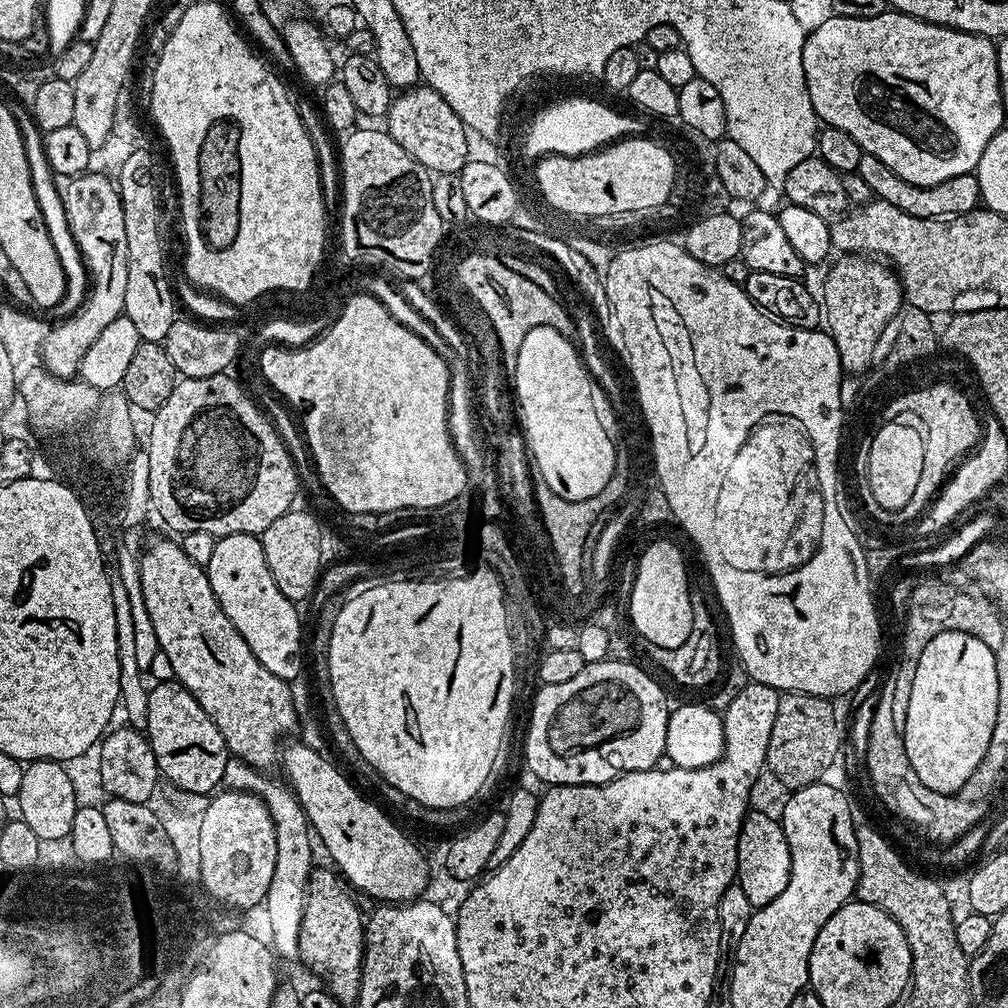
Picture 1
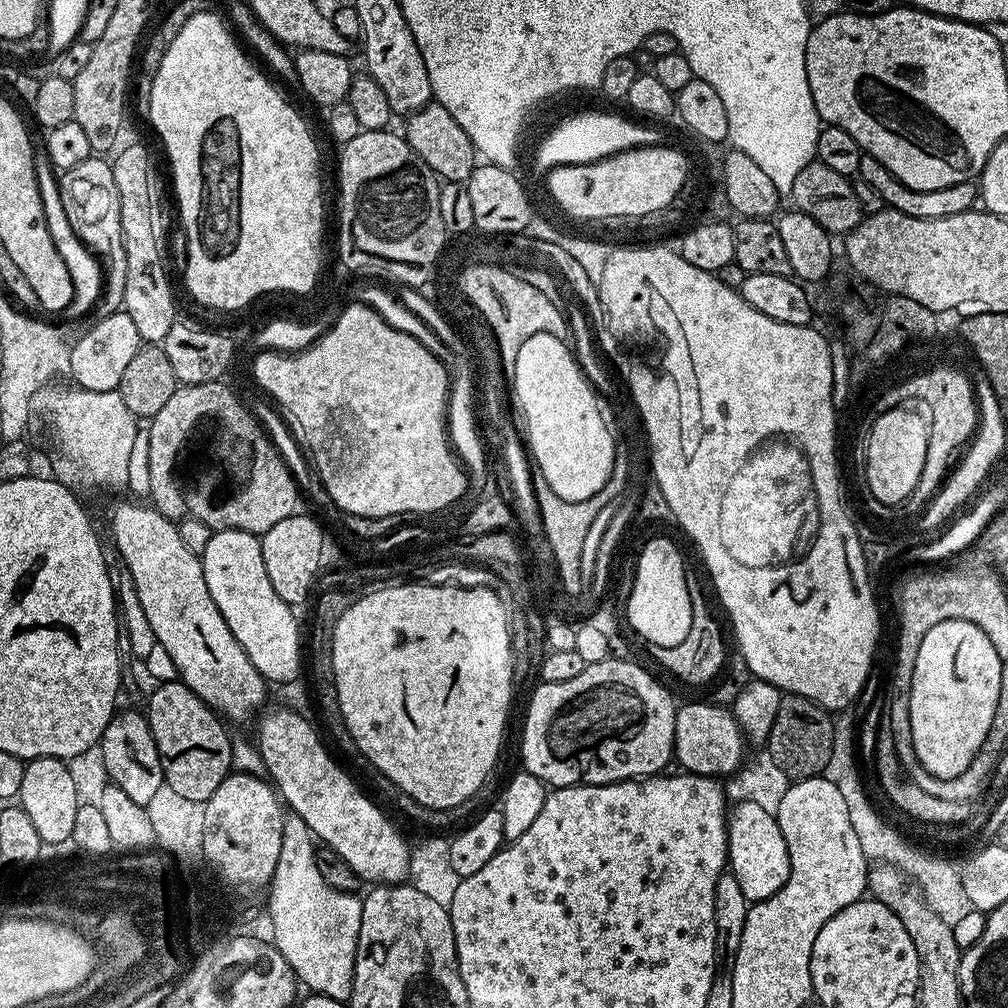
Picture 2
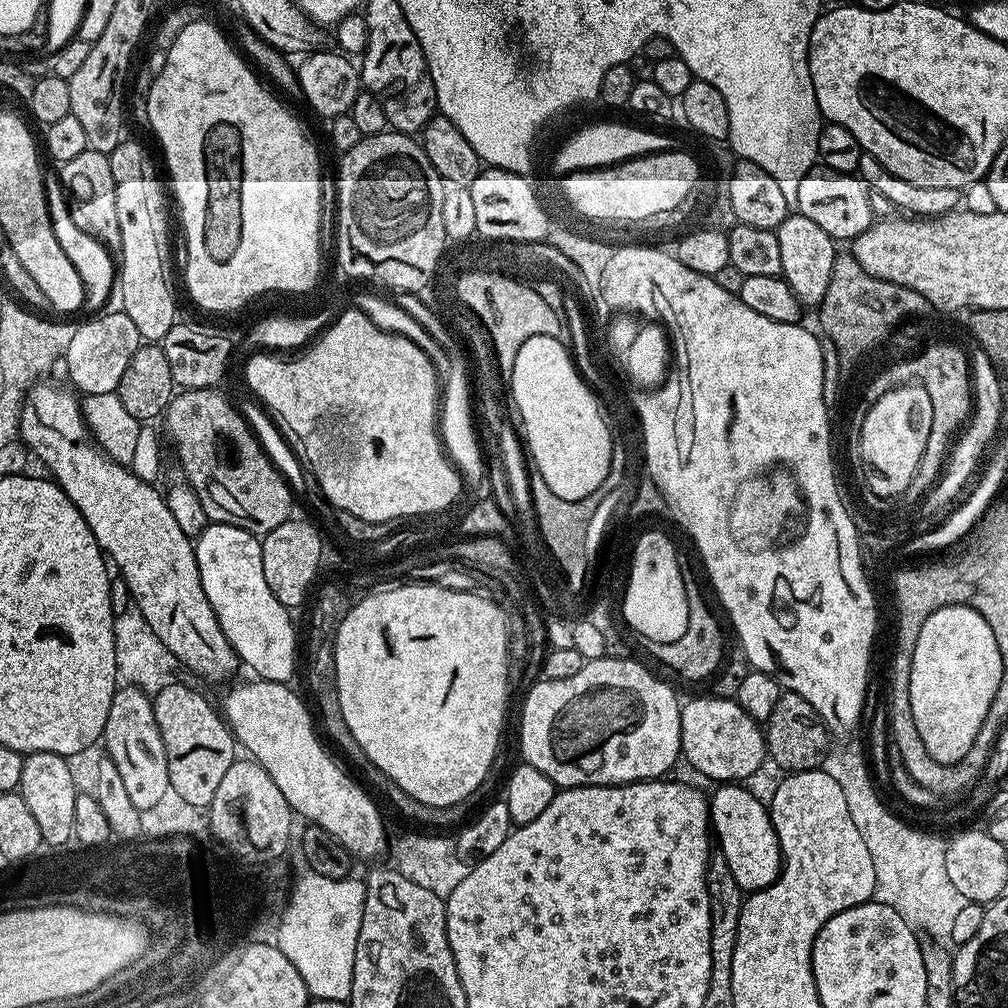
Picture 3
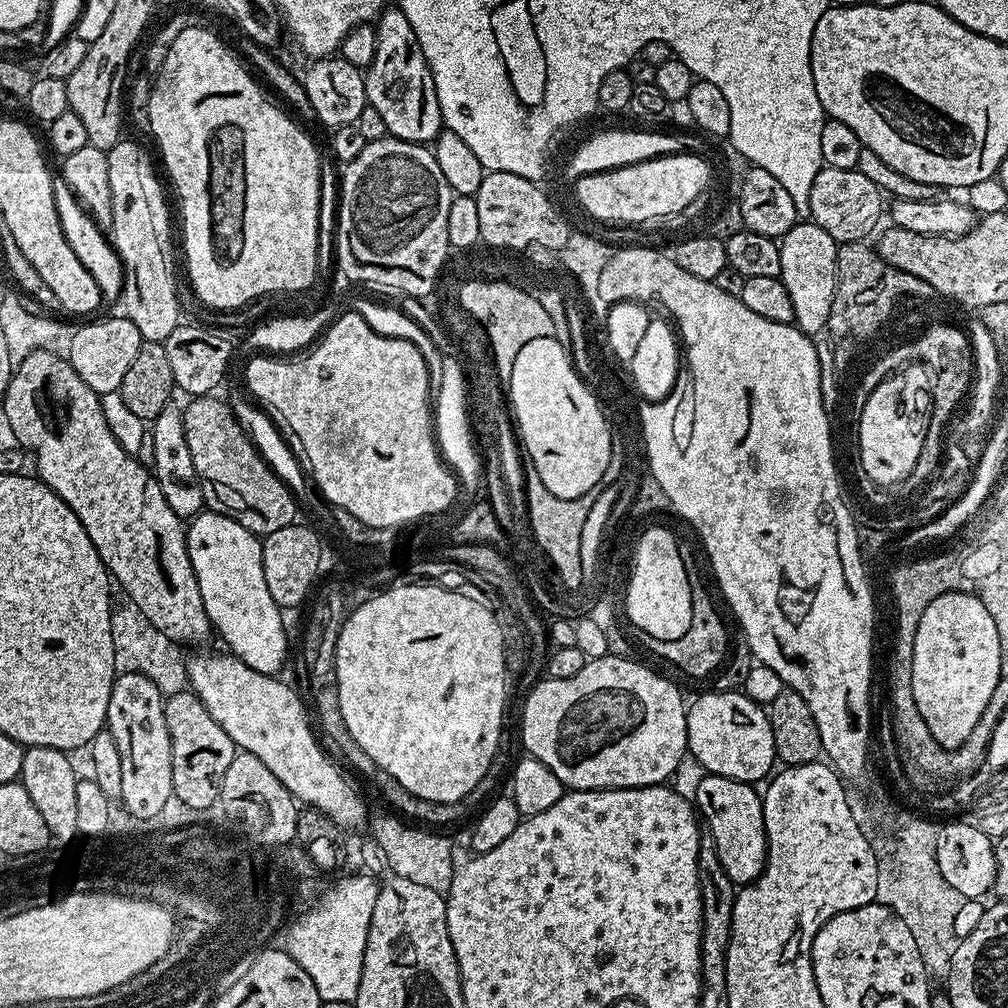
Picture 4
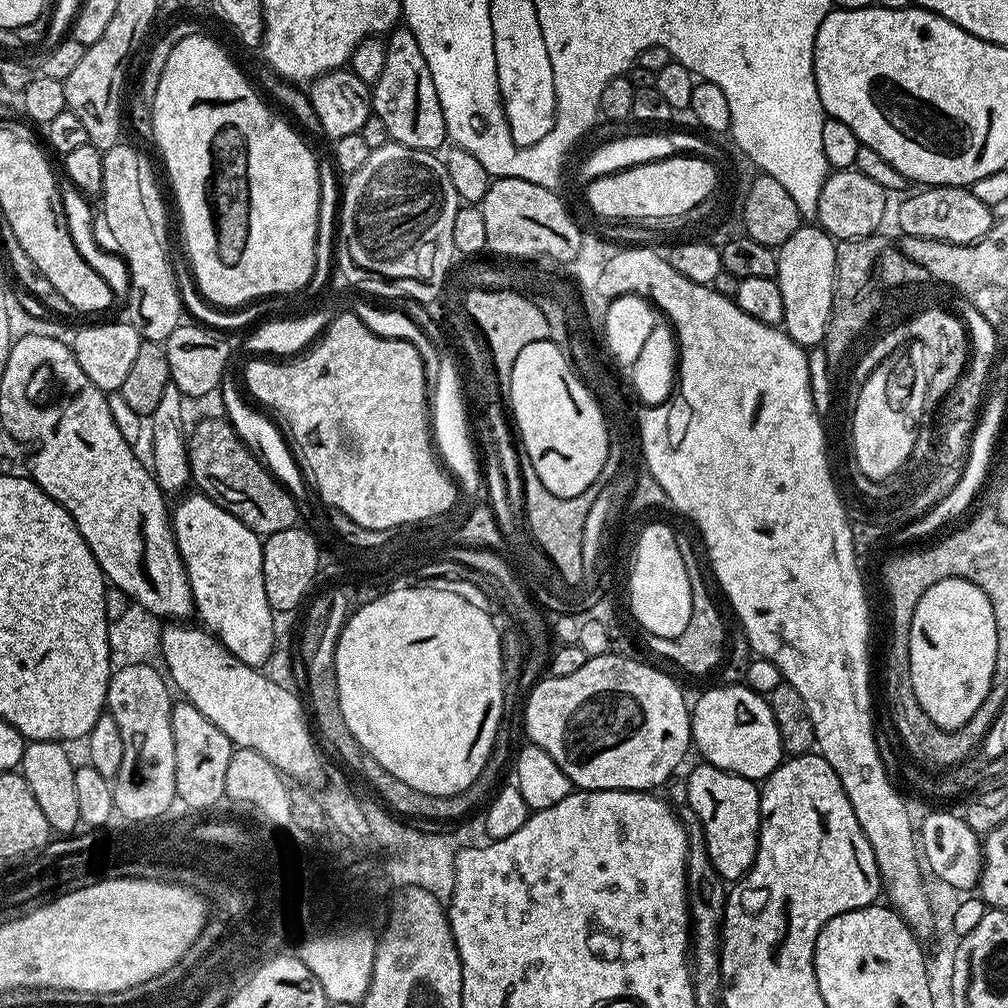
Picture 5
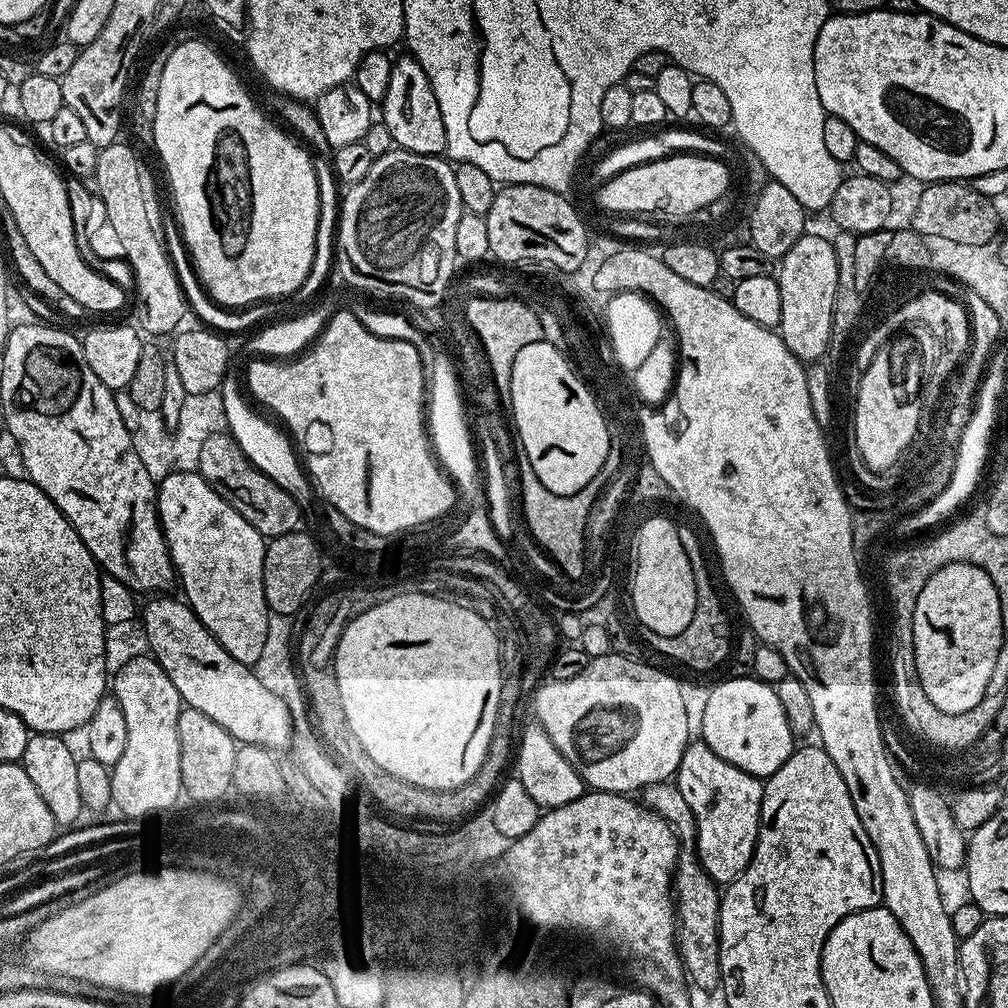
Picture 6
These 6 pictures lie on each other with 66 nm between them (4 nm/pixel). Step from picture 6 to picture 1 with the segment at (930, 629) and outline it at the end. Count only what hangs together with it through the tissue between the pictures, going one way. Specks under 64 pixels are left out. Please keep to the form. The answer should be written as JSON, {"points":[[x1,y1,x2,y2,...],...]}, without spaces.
{"points":[[943,632,922,650,918,666,914,670,914,682,910,686,910,706,906,710,906,722,902,729,906,757,909,764,928,791,947,794,959,793,960,787,978,769,994,734,994,718,998,714,998,670,993,648,986,646,974,634]]}

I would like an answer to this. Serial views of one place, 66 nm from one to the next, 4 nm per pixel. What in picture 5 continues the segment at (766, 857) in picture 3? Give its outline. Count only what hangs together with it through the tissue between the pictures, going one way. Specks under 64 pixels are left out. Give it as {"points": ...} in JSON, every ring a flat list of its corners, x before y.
{"points":[[700,762,697,765,688,776,686,804,694,810,694,814,698,814,702,822,702,830,706,834,706,850,710,854,710,862,714,862,714,870,718,870,725,882,735,882,750,871,756,857,756,841,760,835,760,788,757,781,747,780,713,764]]}

